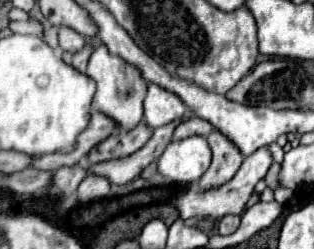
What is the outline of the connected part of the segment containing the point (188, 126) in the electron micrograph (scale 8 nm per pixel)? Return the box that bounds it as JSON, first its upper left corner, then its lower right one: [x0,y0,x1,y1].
[173,116,213,140]

